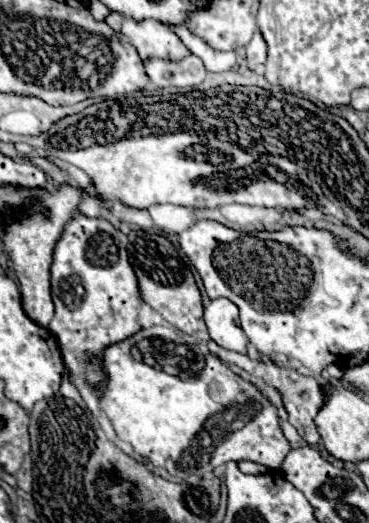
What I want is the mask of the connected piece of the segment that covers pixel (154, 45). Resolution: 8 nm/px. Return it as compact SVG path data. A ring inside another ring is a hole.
M123 18L121 34L137 48L143 60L147 58L167 58L167 60L181 60L187 54L187 46L161 22L157 20L133 20Z

